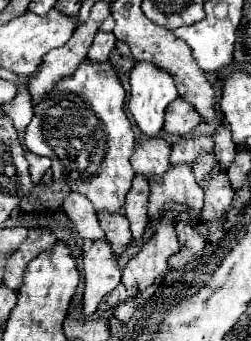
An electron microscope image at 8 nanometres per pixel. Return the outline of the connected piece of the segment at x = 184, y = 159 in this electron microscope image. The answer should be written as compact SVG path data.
M183 136L173 144L171 162L173 164L193 164L195 156L213 152L211 136Z

